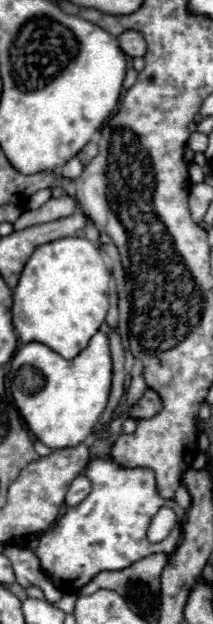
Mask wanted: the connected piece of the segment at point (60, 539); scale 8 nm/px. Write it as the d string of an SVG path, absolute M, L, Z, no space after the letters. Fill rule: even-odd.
M106 459L90 461L86 469L92 481L92 493L68 511L48 529L38 543L36 557L44 575L62 593L78 593L100 571L120 571L152 553L172 553L180 541L184 509L176 501L162 499L156 491L152 469L126 469ZM160 507L174 509L178 523L160 543L150 543L146 531Z

